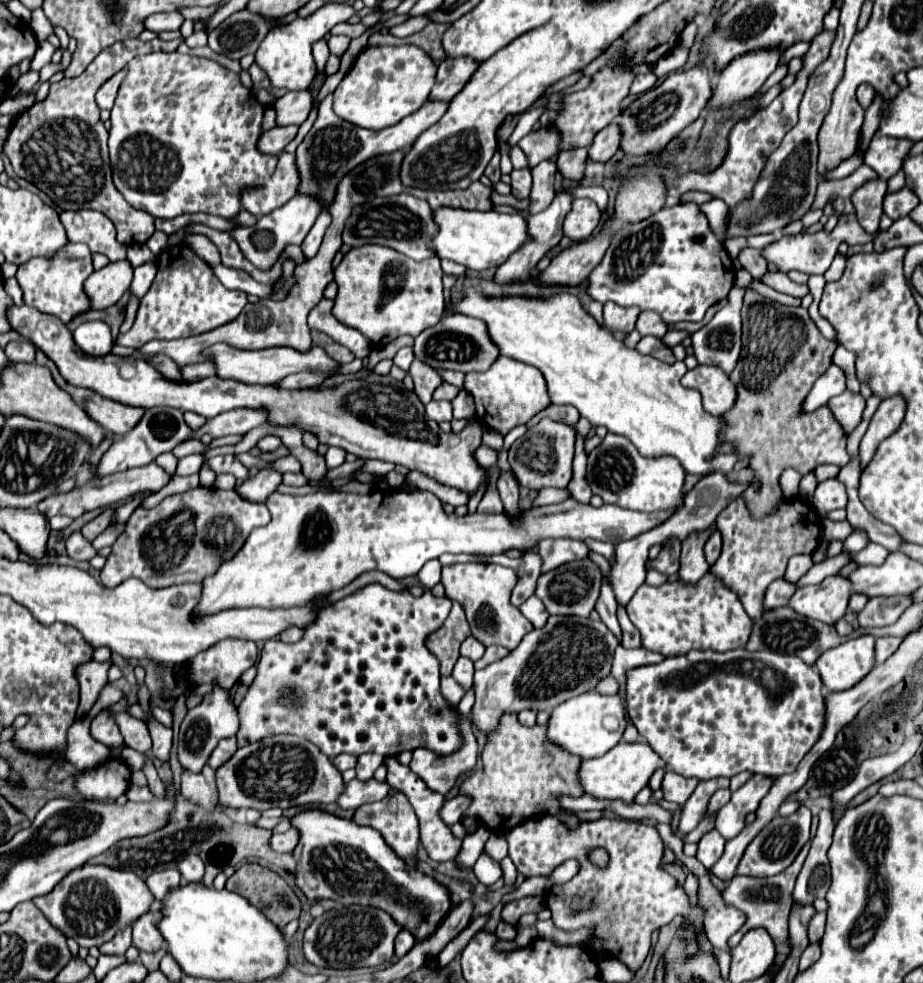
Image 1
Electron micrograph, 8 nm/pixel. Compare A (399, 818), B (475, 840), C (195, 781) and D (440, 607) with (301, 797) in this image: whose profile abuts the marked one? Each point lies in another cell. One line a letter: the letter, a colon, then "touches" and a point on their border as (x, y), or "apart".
A: apart
B: apart
C: touches (216, 789)
D: touches (294, 735)

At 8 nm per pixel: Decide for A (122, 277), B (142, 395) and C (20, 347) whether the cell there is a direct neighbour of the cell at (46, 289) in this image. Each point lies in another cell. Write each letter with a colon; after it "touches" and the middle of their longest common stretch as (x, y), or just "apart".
A: touches (86, 290)
B: touches (45, 313)
C: apart

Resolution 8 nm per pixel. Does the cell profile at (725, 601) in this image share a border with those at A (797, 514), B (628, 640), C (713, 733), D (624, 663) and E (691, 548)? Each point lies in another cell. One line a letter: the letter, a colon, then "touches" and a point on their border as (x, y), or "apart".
A: touches (736, 595)
B: touches (634, 626)
C: touches (705, 649)
D: touches (653, 651)
E: touches (689, 584)

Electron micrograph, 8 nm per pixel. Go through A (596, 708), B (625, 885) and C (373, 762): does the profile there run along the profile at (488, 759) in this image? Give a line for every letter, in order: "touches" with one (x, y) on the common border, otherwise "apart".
A: touches (560, 747)
B: touches (521, 823)
C: apart

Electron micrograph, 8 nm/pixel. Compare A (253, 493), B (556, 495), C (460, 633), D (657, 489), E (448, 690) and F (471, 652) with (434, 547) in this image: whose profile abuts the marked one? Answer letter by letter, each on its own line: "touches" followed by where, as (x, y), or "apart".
A: touches (269, 495)
B: touches (559, 502)
C: apart
D: touches (636, 510)
E: apart
F: apart

